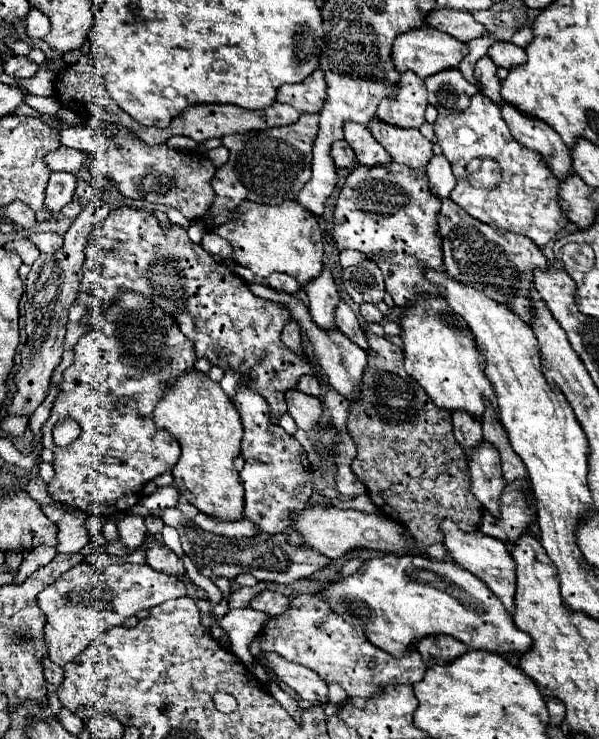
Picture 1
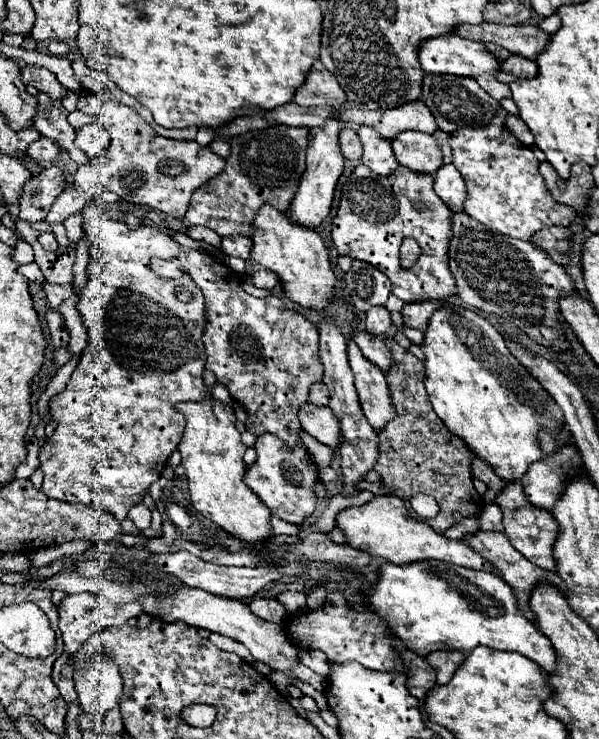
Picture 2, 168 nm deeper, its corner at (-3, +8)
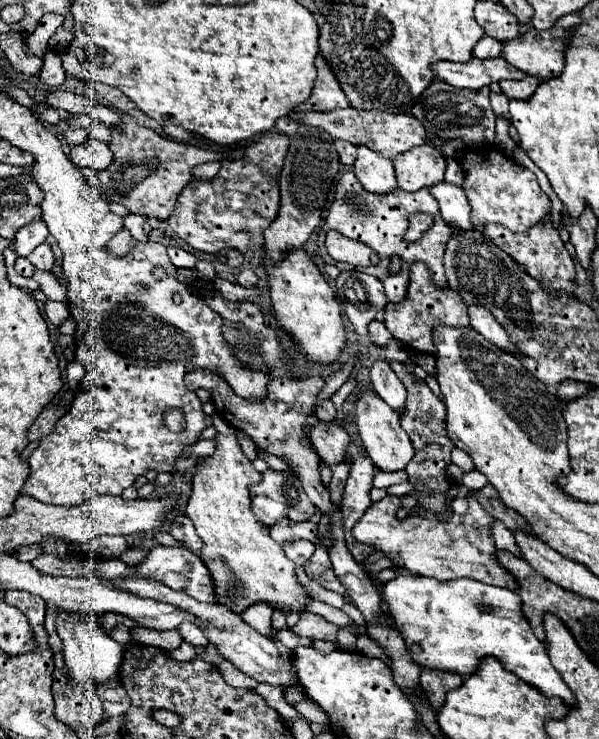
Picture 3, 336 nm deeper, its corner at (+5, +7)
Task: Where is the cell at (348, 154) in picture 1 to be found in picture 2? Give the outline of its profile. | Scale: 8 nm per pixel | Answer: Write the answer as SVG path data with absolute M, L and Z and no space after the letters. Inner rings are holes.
M343 128L339 140L341 140L343 156L345 156L347 160L359 160L359 158L361 158L361 140L359 140L359 136L357 136L355 130Z

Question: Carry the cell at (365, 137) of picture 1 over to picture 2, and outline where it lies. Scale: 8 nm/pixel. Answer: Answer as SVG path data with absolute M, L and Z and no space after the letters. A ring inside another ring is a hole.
M367 126L359 128L357 134L359 134L361 144L363 144L363 158L361 158L361 162L369 170L373 170L379 176L389 176L389 174L393 174L399 168L389 142L383 142L383 138L379 138L379 134L375 134Z

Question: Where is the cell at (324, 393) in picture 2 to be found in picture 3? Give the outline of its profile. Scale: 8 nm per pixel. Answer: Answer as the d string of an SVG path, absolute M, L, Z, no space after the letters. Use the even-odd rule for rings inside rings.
M325 399L321 403L315 405L315 415L317 419L323 419L323 421L333 421L337 417L337 411L335 411L335 405L331 399Z

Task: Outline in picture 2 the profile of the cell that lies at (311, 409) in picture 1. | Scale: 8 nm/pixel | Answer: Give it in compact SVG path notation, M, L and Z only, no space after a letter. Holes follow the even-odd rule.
M307 404L299 412L299 420L301 420L303 430L307 434L311 434L315 440L329 446L335 452L339 450L339 446L341 446L341 426L339 426L337 416L329 408Z

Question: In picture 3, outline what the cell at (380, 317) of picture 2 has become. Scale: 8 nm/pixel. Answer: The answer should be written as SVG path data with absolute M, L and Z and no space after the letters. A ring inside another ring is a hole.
M371 321L369 323L369 339L375 343L375 345L387 345L387 341L391 339L391 333L387 331L385 323L383 321Z

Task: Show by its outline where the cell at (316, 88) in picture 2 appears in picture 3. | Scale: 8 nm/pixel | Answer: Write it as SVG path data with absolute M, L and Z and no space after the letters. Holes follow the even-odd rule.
M317 57L315 61L317 71L325 71L325 77L317 77L313 93L307 101L303 101L297 109L299 111L333 111L337 107L349 107L349 99L345 97L345 93L341 91L335 75L331 73L329 65L325 63L325 59Z

